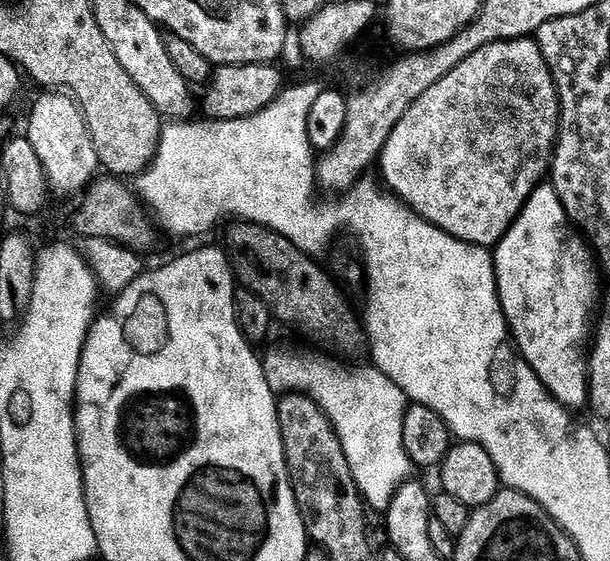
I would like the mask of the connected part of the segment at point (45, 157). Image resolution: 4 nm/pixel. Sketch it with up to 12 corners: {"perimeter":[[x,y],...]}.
{"perimeter":[[64,92],[32,106],[26,137],[60,194],[101,169],[80,107]]}

